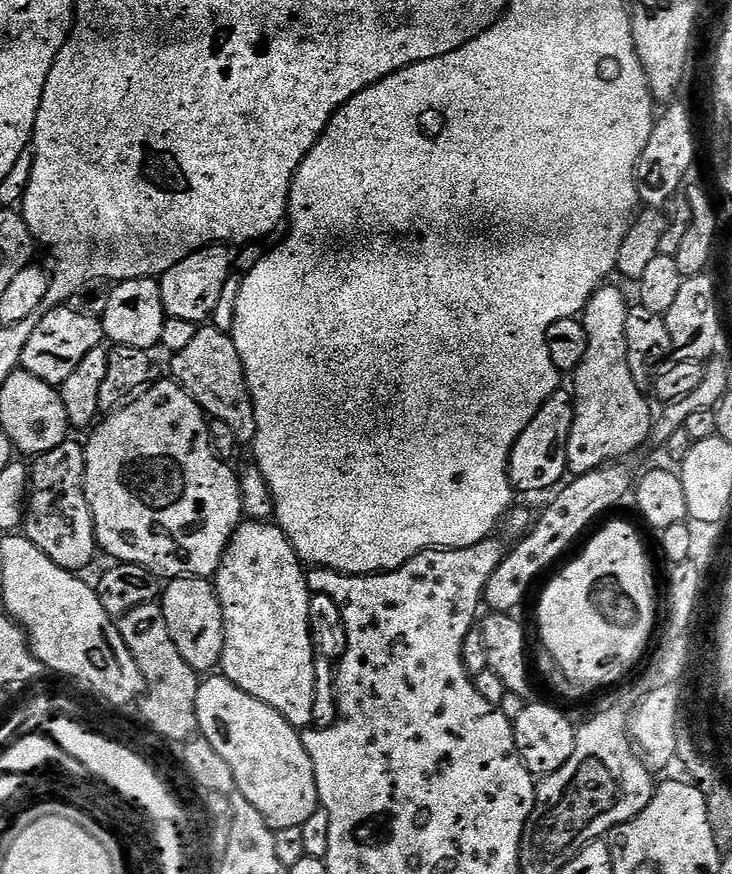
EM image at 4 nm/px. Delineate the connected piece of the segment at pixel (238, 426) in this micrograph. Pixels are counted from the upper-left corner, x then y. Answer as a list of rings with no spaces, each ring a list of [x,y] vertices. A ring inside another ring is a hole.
[[[211,326],[197,327],[194,339],[185,349],[171,357],[171,379],[198,402],[205,417],[226,422],[230,430],[234,430],[237,445],[251,445],[256,437],[256,419],[254,418],[254,402],[248,389],[248,379],[242,366],[242,358],[238,354],[238,346],[234,346],[229,333]]]

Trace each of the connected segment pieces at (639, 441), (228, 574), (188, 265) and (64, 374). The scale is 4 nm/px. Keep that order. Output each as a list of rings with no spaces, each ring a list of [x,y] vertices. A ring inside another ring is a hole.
[[[601,286],[599,290],[590,298],[590,302],[584,307],[582,313],[582,323],[586,330],[586,358],[582,358],[582,362],[577,366],[574,373],[574,379],[576,381],[570,385],[570,391],[574,397],[574,422],[572,423],[572,429],[570,430],[570,442],[568,443],[568,472],[573,477],[581,476],[587,472],[593,472],[596,468],[602,468],[606,464],[613,462],[623,461],[624,456],[628,456],[631,452],[636,452],[645,443],[649,443],[652,434],[652,422],[654,419],[654,408],[648,405],[648,400],[643,396],[641,385],[634,382],[634,374],[630,374],[630,366],[628,365],[628,359],[626,358],[626,314],[630,307],[629,301],[624,301],[624,296],[616,288],[608,288],[609,286]]]
[[[245,519],[236,527],[236,533],[230,538],[228,549],[225,550],[222,562],[216,571],[214,583],[224,615],[224,645],[222,646],[222,658],[218,665],[219,671],[230,682],[234,682],[234,686],[238,686],[238,690],[250,694],[250,698],[258,698],[258,702],[266,702],[266,706],[278,710],[278,714],[282,714],[282,718],[286,718],[286,722],[290,722],[293,728],[297,730],[307,729],[311,725],[308,723],[316,716],[316,660],[318,661],[318,653],[314,647],[312,621],[310,620],[312,596],[308,590],[305,565],[297,556],[296,551],[293,550],[286,534],[275,523]]]
[[[213,246],[199,248],[178,262],[178,266],[170,266],[164,275],[159,277],[162,306],[171,318],[182,318],[186,322],[200,326],[215,313],[218,300],[228,279],[234,276],[232,256],[227,247]]]
[[[66,306],[45,311],[44,317],[34,329],[34,334],[22,350],[20,363],[23,371],[34,374],[34,378],[42,378],[42,382],[59,386],[74,374],[78,362],[90,354],[90,350],[101,347],[105,343],[103,323],[97,317],[86,314],[74,314]]]

